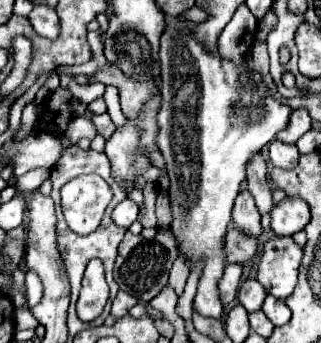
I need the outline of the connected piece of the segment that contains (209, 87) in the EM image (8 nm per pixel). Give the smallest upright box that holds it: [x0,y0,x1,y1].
[158,17,292,317]

